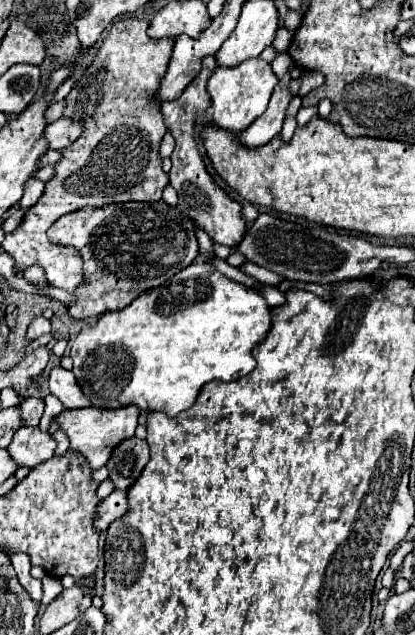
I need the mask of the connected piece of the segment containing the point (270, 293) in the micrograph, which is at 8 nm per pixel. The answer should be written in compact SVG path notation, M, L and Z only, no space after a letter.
M262 286L262 288L258 288L258 292L266 298L266 302L268 302L272 308L278 308L278 306L286 304L286 296L284 296L284 292L280 292L278 288Z

